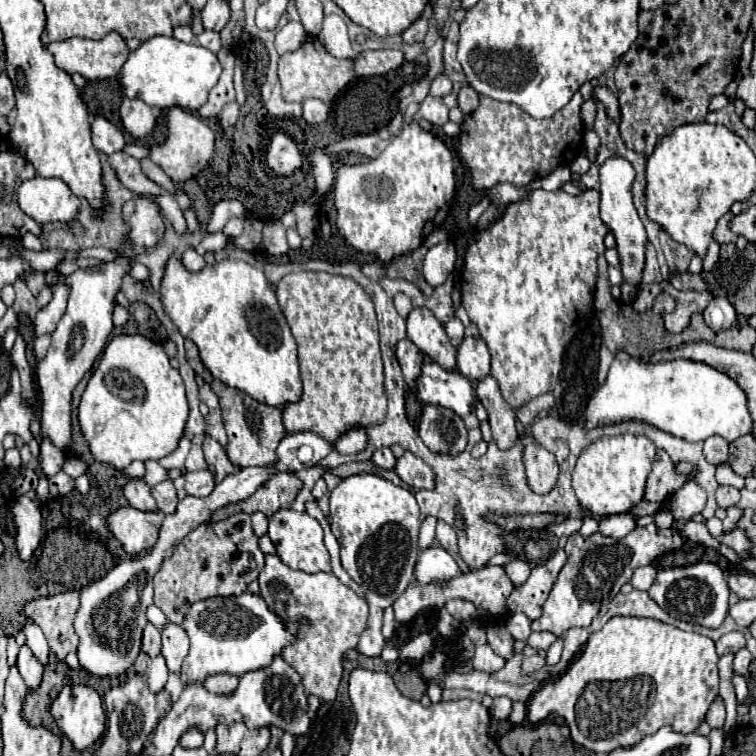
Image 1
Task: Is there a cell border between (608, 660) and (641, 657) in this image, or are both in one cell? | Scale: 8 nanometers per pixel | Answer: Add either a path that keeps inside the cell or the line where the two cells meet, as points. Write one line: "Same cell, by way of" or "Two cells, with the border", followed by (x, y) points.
Same cell, by way of (629, 666)

